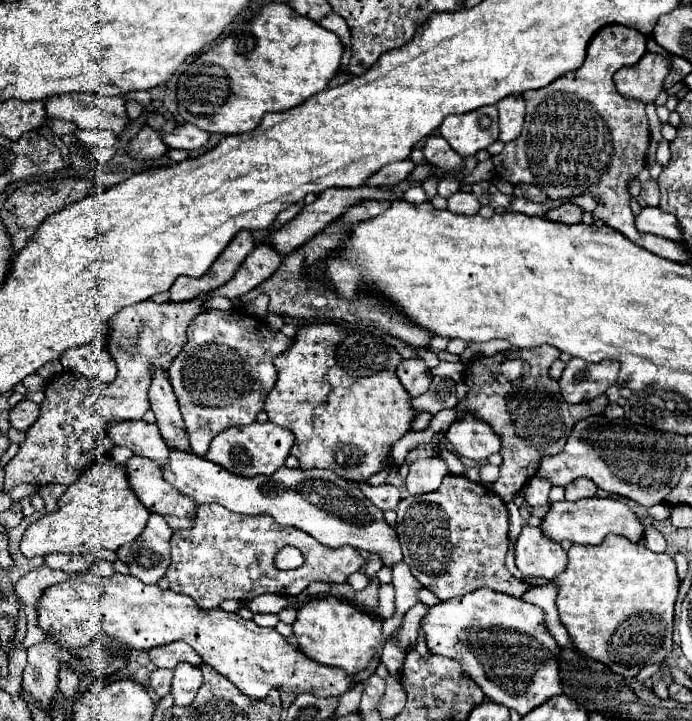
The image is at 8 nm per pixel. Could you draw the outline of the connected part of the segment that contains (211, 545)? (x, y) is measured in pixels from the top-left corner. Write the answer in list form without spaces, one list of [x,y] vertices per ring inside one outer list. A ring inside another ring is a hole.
[[[201,505],[191,529],[175,531],[171,537],[171,565],[165,577],[175,593],[193,597],[203,609],[215,609],[225,599],[251,601],[261,593],[301,595],[315,581],[345,583],[347,577],[359,571],[365,559],[355,547],[331,549],[295,527],[283,527],[267,515],[247,517],[231,513],[221,505]],[[283,547],[297,547],[305,555],[303,567],[283,571],[275,565],[275,555]]]

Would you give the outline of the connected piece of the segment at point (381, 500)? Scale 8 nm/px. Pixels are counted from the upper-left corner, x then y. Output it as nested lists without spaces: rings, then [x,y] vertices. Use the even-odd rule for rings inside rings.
[[[363,481],[363,483],[355,483],[355,487],[359,487],[363,495],[367,495],[367,499],[371,499],[371,503],[383,511],[395,509],[397,503],[401,501],[399,487],[393,485],[369,485],[367,481]]]

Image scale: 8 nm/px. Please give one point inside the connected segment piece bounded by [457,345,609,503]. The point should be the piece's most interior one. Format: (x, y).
(523, 404)

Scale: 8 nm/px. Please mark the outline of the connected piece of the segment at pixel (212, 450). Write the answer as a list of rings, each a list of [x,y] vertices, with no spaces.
[[[271,421],[267,423],[249,423],[247,427],[231,427],[227,431],[221,431],[211,441],[211,447],[207,451],[207,459],[219,463],[231,473],[243,475],[243,477],[255,477],[255,475],[271,475],[277,467],[285,463],[285,457],[289,455],[293,447],[293,435],[285,427],[279,427]]]

